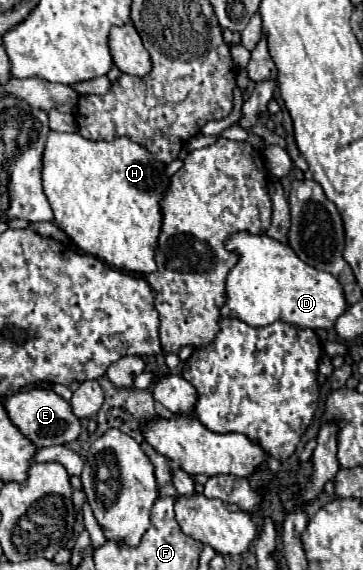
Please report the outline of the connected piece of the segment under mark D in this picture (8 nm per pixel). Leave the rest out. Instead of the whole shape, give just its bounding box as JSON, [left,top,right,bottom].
[221,233,347,329]

